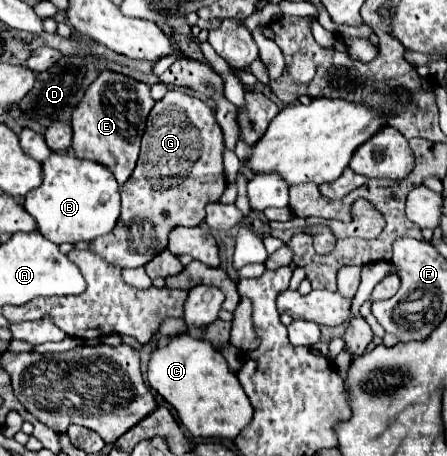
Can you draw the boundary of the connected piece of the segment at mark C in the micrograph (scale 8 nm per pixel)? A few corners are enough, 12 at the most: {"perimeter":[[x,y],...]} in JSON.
{"perimeter":[[174,336],[150,386],[194,438],[236,438],[252,404],[224,356]]}

